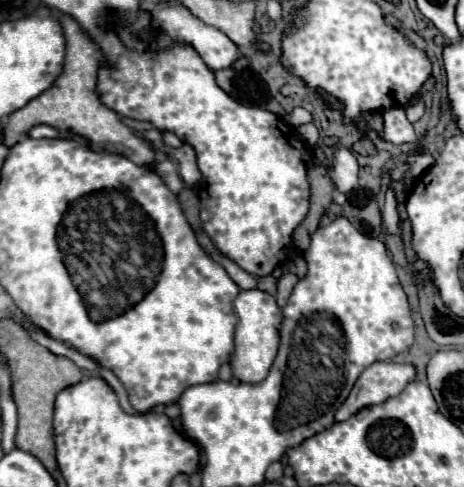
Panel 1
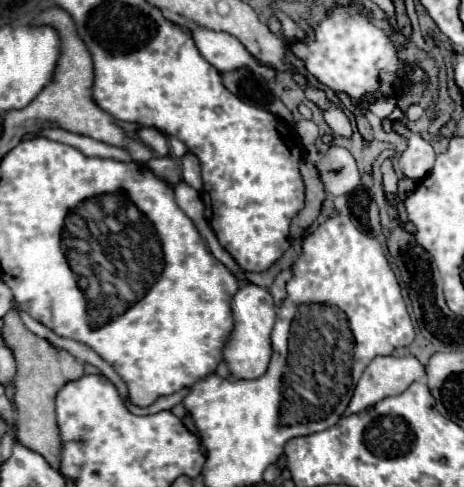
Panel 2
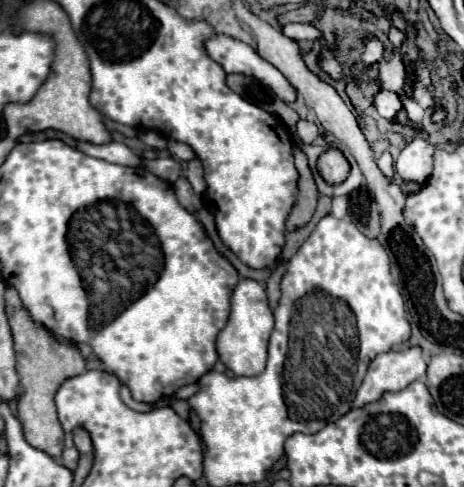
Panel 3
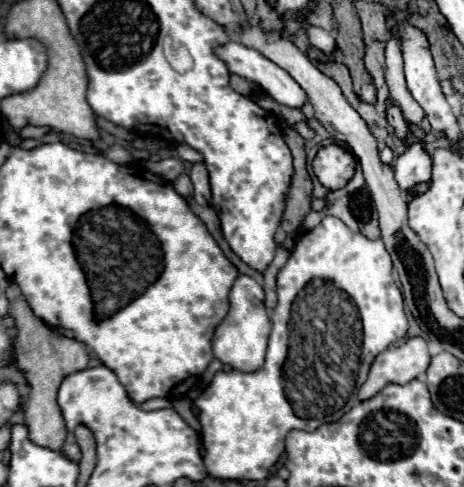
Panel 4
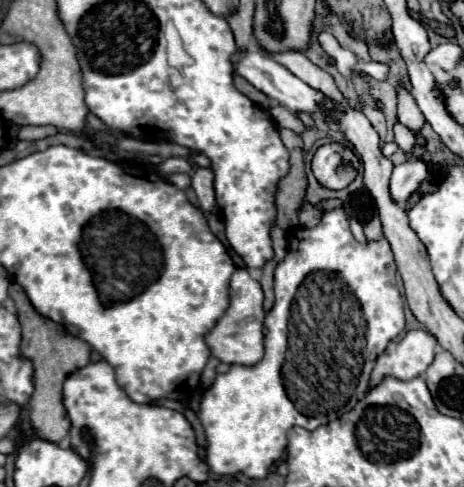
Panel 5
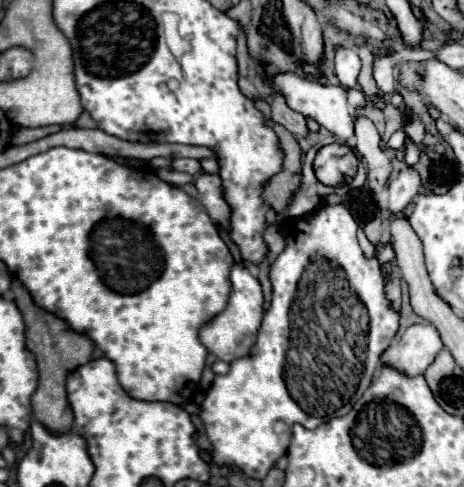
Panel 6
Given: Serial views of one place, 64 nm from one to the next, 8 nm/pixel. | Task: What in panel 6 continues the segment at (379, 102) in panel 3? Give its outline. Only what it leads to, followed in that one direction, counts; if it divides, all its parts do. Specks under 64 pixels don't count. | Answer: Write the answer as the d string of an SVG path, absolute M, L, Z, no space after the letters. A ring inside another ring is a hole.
M406 136L406 138L404 138L404 162L406 162L408 166L414 166L414 164L418 162L418 154L420 154L418 146Z

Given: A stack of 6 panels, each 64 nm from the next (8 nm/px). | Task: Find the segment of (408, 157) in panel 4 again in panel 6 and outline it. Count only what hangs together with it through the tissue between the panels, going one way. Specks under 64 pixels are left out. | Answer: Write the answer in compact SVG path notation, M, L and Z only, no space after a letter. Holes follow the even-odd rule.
M408 166L400 170L386 188L375 195L378 207L389 212L402 212L410 200L418 194L420 190L420 174L416 168Z

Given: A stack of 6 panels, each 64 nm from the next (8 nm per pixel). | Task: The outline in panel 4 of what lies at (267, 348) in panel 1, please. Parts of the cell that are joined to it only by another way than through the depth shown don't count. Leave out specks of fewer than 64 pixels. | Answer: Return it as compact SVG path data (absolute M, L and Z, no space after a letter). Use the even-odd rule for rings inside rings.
M238 276L230 290L230 312L224 322L216 328L212 346L214 356L232 366L238 372L256 372L264 366L264 348L268 344L268 332L272 330L272 322L264 308L264 290L250 276Z

